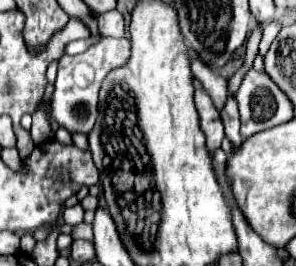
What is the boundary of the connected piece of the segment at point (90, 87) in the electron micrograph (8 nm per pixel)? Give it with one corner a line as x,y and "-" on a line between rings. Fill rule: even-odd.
99,38
83,54
63,56
59,60
59,72
57,72
55,92
51,102
53,118
57,120
57,124
65,126
71,134
73,132
89,134
89,130
95,126
95,120
97,120
97,94
99,94
101,82
109,70
125,64
125,58
129,58
127,38

